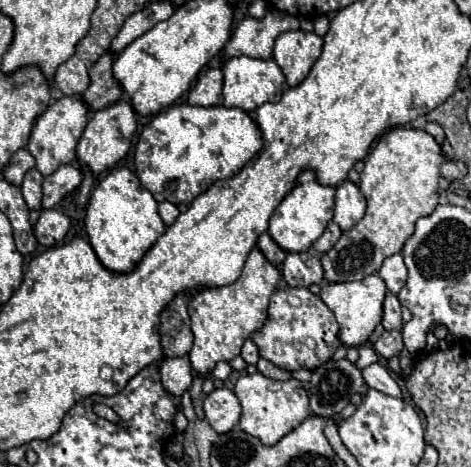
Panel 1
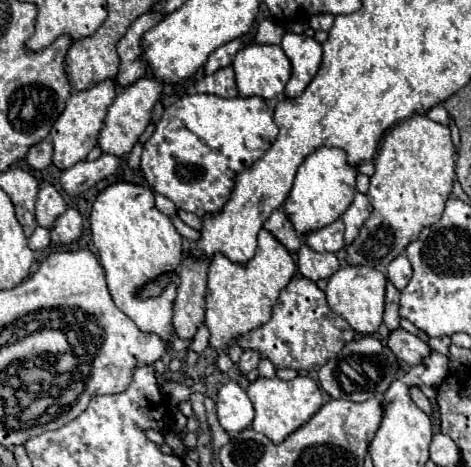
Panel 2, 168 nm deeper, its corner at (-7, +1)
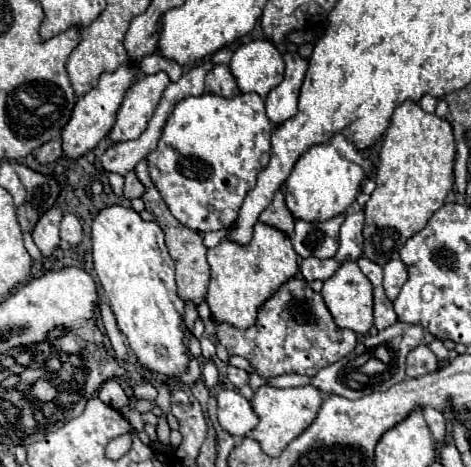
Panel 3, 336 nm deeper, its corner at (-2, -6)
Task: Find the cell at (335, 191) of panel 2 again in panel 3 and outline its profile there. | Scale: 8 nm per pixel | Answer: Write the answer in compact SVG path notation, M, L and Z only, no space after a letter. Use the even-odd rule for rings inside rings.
M337 134L327 144L311 146L295 162L295 168L283 186L285 204L295 220L327 222L339 214L345 214L355 202L361 192L361 182L369 176L371 166L371 160L367 160L361 150L357 150L345 136Z

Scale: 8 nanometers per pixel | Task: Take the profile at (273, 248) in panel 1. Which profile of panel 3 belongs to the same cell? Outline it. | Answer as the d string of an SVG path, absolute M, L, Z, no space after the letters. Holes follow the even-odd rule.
M277 192L277 196L273 198L273 202L265 208L265 212L261 214L259 222L267 224L267 226L273 226L273 228L281 230L281 232L287 234L287 236L293 234L293 224L295 224L295 220L293 220L291 212L287 210L281 192Z

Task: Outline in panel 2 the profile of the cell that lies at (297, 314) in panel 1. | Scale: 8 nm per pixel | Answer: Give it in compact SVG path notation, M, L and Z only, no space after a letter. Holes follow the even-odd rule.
M296 277L280 293L270 321L238 337L238 345L242 349L258 351L260 357L270 359L278 369L290 367L296 371L318 371L354 337L356 331L348 325L348 321L328 309L326 295L318 289L318 285L306 277Z

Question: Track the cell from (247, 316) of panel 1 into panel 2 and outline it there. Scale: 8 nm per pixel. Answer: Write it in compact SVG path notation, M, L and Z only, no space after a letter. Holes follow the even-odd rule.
M266 229L258 233L258 247L248 263L234 263L226 255L216 253L210 261L206 295L206 325L210 329L210 345L222 351L230 341L270 321L272 307L294 273L296 263L292 255Z

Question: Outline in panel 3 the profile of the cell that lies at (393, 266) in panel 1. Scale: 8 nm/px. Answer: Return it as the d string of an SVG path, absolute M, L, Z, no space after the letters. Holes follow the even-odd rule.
M395 258L395 260L391 260L391 262L385 264L385 280L383 280L383 288L385 288L385 292L387 292L387 296L389 296L391 300L397 298L397 294L399 294L401 286L405 284L405 280L407 280L405 264L403 264L399 258Z

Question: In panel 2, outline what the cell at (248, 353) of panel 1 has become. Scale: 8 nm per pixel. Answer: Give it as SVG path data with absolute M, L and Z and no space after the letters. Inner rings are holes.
M244 351L240 361L238 361L238 369L242 375L248 375L248 371L252 371L260 361L260 355L256 351Z

